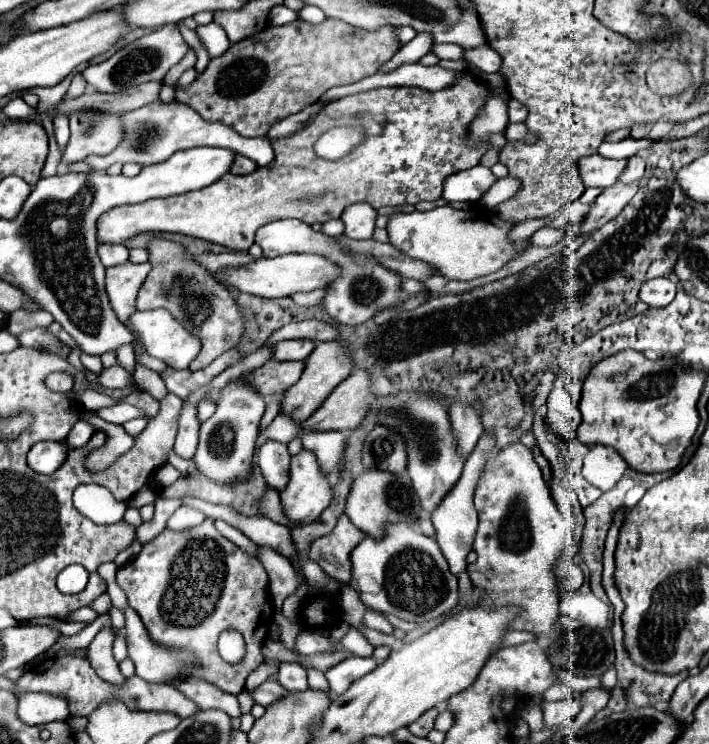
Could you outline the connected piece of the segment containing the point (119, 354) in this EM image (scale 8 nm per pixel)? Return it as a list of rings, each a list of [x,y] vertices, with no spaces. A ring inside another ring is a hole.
[[[132,344],[122,346],[120,350],[116,350],[116,358],[118,358],[118,362],[120,362],[120,366],[122,366],[124,370],[134,372],[136,362],[134,362],[134,350],[132,350]]]

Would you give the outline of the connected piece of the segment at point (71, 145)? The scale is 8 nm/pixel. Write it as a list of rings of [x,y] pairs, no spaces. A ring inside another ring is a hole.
[[[82,110],[68,120],[72,136],[62,154],[64,162],[84,160],[88,154],[110,154],[126,136],[122,116],[116,112]]]

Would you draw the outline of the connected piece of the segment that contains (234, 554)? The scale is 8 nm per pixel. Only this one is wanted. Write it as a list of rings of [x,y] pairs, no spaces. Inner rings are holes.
[[[206,518],[202,524],[188,528],[188,530],[180,530],[180,532],[166,528],[160,536],[146,542],[140,554],[132,562],[118,568],[116,582],[126,592],[128,606],[140,614],[152,640],[156,640],[162,646],[190,648],[196,654],[196,658],[202,662],[202,668],[198,672],[192,672],[194,676],[200,676],[202,680],[210,684],[216,684],[224,692],[238,694],[244,690],[246,676],[252,670],[256,670],[264,660],[260,648],[262,648],[262,642],[267,638],[266,630],[273,616],[273,605],[268,590],[266,590],[268,574],[258,558],[244,554],[230,540],[226,540],[216,530],[212,518]],[[224,630],[238,630],[244,636],[246,656],[240,664],[224,662],[216,650],[218,636]]]

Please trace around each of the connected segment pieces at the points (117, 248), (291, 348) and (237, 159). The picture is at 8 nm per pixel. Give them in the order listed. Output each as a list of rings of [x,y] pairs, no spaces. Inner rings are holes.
[[[108,244],[108,246],[98,246],[98,256],[100,256],[102,264],[106,268],[110,268],[110,266],[118,266],[118,264],[128,262],[130,252],[124,244]]]
[[[286,340],[272,346],[272,358],[278,362],[290,362],[290,360],[304,360],[314,350],[312,340]]]
[[[234,156],[234,162],[230,166],[230,172],[232,174],[250,174],[252,170],[256,170],[256,162],[252,162],[250,158],[244,158],[244,156]]]

